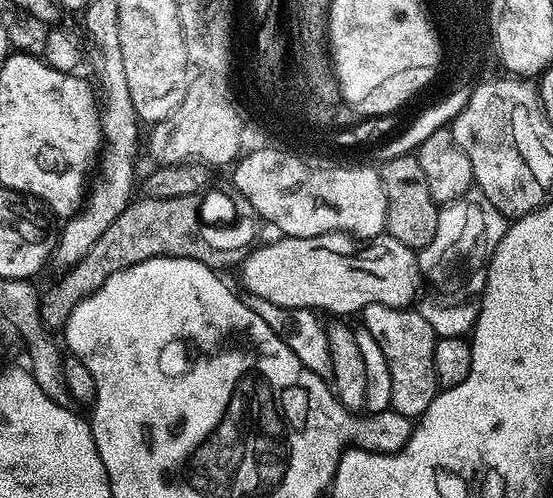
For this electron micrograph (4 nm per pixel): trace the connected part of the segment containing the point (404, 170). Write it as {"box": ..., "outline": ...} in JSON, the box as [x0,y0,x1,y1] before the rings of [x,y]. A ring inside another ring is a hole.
{"box":[379,154,439,249],"outline":[[[416,154],[401,155],[382,162],[379,174],[383,181],[383,193],[387,197],[385,218],[387,234],[395,237],[395,241],[403,241],[403,245],[414,249],[431,245],[431,237],[435,237],[439,205],[427,189],[427,181],[423,177],[423,165],[419,165]]]}

